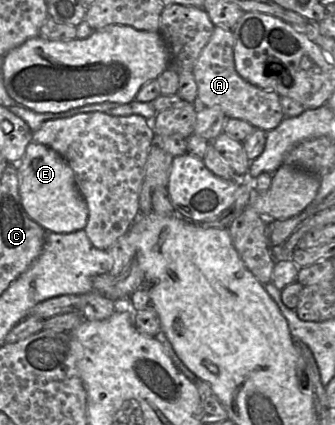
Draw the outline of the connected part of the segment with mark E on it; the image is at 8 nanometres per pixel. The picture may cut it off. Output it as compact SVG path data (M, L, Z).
M31 141L17 163L18 192L26 214L46 232L71 233L84 230L88 221L86 202L66 160L51 148Z

